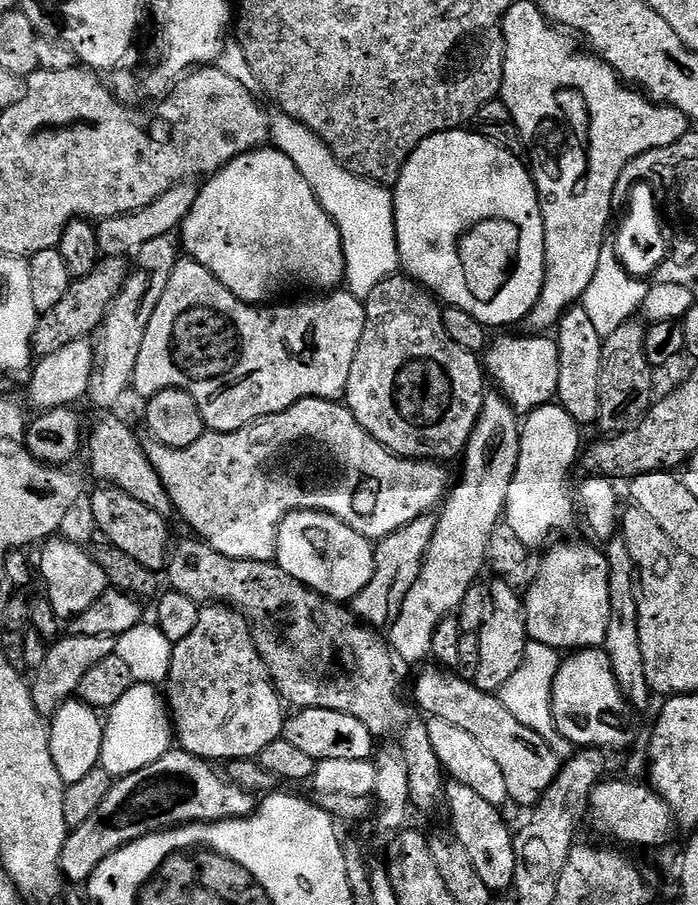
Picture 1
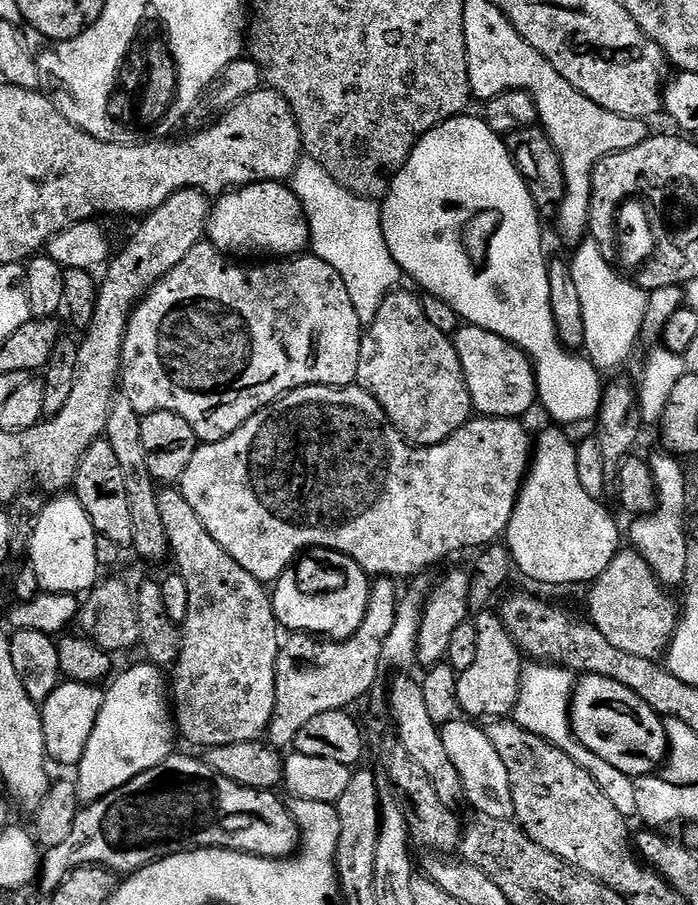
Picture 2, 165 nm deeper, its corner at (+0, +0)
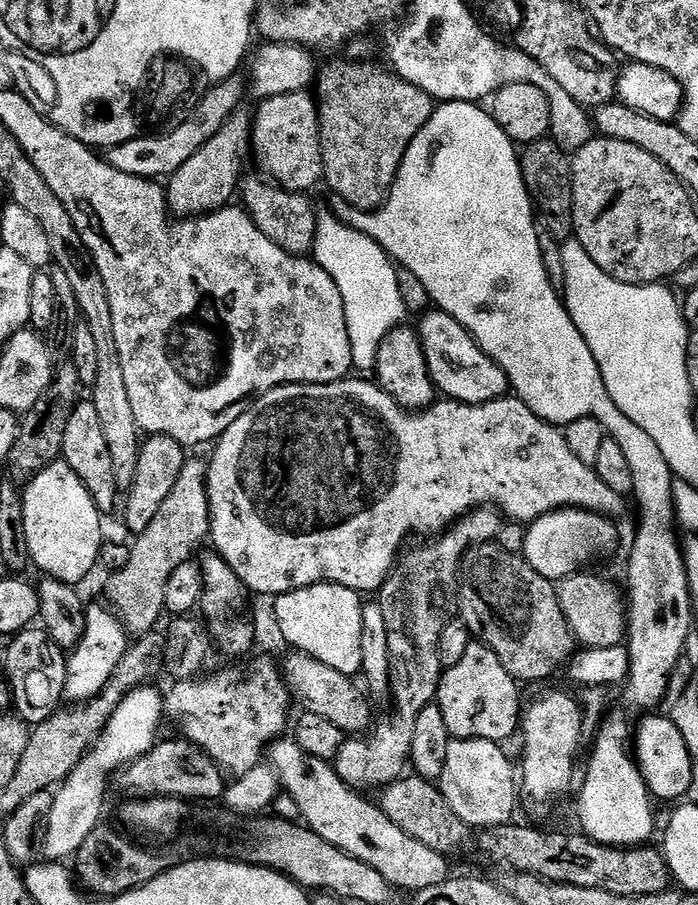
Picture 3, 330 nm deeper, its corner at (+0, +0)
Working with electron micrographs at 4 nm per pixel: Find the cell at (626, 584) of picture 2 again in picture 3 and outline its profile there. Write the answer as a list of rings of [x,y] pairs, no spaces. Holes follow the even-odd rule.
[[[573,574],[559,581],[556,593],[566,614],[568,629],[577,645],[585,648],[609,648],[624,644],[626,640],[626,600],[608,580],[600,576]]]

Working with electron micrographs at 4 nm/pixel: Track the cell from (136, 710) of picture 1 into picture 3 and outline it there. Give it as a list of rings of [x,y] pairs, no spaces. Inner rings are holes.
[[[145,686],[128,692],[109,718],[103,734],[93,748],[89,749],[64,783],[55,789],[50,822],[42,845],[42,854],[47,861],[64,862],[67,861],[66,858],[71,859],[76,854],[90,836],[91,830],[102,822],[104,796],[111,775],[125,764],[145,756],[157,743],[160,722],[162,724],[164,720],[164,700],[163,693],[152,687],[154,686]]]

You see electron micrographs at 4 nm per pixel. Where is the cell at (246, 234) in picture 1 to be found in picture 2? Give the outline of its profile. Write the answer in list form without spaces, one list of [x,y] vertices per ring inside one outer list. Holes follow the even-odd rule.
[[[284,182],[248,184],[223,193],[212,204],[206,236],[213,246],[225,254],[269,252],[272,258],[291,258],[303,253],[310,244],[304,206],[295,191]]]

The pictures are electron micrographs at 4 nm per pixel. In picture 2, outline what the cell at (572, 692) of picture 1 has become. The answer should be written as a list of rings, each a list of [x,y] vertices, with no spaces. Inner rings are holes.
[[[581,675],[572,689],[572,733],[586,750],[598,754],[602,762],[610,762],[614,770],[633,778],[650,776],[657,771],[669,750],[664,722],[656,711],[634,690],[626,690],[616,680],[601,676]]]

